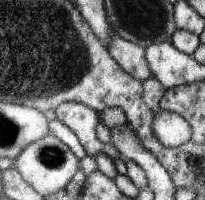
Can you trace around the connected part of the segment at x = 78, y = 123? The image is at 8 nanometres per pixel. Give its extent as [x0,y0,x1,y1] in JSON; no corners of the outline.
[54,102,127,163]

